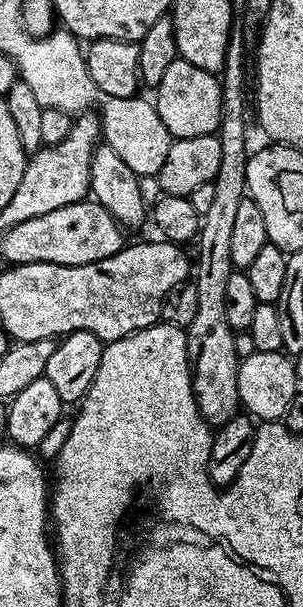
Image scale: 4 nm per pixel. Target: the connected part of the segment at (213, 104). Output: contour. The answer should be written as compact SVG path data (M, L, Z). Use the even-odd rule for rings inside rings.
M178 59L170 63L162 83L154 86L154 93L158 119L162 119L166 131L170 131L173 139L194 139L198 135L213 135L219 130L222 119L222 87L217 74L202 71L202 67L194 67L194 63Z

